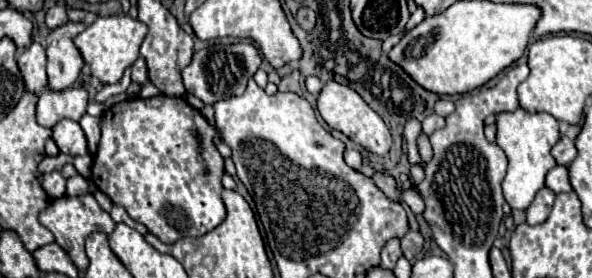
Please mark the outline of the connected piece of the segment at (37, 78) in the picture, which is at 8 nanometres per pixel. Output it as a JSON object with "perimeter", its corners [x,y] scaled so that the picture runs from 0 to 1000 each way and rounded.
{"perimeter":[[[54,151],[54,165],[30,194],[27,209],[30,245],[41,273],[44,324],[54,338],[68,338],[81,309],[81,266],[78,266],[78,194],[74,173],[64,151]]]}

